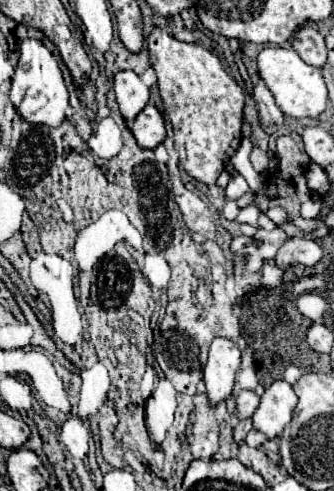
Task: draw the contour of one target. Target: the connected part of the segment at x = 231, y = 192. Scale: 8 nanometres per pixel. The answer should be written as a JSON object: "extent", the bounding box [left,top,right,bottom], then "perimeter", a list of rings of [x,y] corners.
{"extent":[225,173,251,199],"perimeter":[[[235,173],[235,175],[231,177],[231,181],[229,181],[229,185],[225,187],[227,199],[239,199],[239,197],[243,197],[243,195],[249,193],[249,191],[251,191],[251,189],[249,189],[247,181],[245,181],[239,173]]]}

